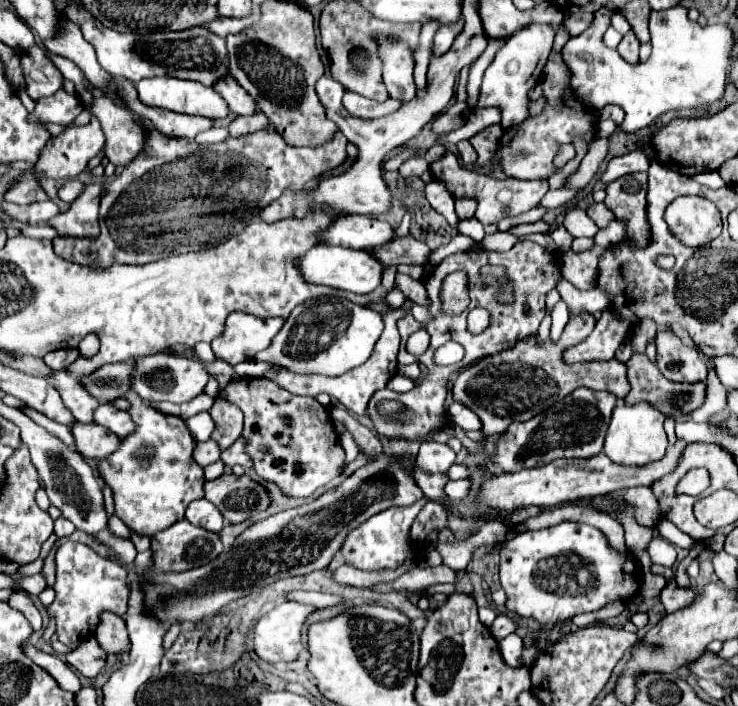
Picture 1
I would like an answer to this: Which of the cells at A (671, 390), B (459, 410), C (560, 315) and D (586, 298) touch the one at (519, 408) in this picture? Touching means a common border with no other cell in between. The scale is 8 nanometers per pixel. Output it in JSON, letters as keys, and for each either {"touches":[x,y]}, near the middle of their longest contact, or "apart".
{"A":{"touches":[628,381]},"B":{"touches":[471,410]},"C":{"touches":[562,332]},"D":{"touches":[581,313]}}

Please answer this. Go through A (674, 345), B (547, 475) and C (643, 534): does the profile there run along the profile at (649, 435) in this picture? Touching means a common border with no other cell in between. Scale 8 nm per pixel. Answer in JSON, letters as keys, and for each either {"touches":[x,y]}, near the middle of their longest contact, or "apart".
{"A":"apart","B":{"touches":[633,464]},"C":"apart"}

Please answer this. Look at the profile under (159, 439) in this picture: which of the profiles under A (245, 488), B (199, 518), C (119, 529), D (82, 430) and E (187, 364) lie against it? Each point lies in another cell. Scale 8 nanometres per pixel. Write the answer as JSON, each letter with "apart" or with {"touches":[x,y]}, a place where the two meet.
{"A":{"touches":[203,489]},"B":{"touches":[189,504]},"C":{"touches":[123,522]},"D":{"touches":[113,452]},"E":{"touches":[139,396]}}

